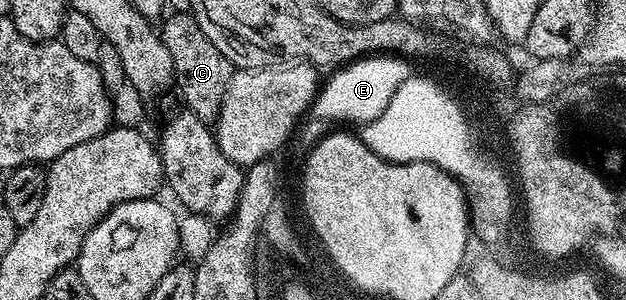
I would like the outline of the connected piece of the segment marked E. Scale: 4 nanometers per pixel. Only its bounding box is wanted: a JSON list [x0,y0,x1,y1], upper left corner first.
[311,55,412,126]

